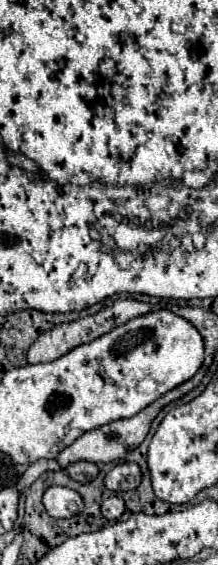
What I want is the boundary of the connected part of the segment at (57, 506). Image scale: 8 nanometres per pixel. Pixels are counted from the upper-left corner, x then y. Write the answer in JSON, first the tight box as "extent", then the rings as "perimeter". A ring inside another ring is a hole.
{"extent":[43,487,83,519],"perimeter":[[[49,487],[43,495],[43,505],[49,517],[55,517],[55,519],[75,517],[83,511],[81,495],[67,487]]]}

